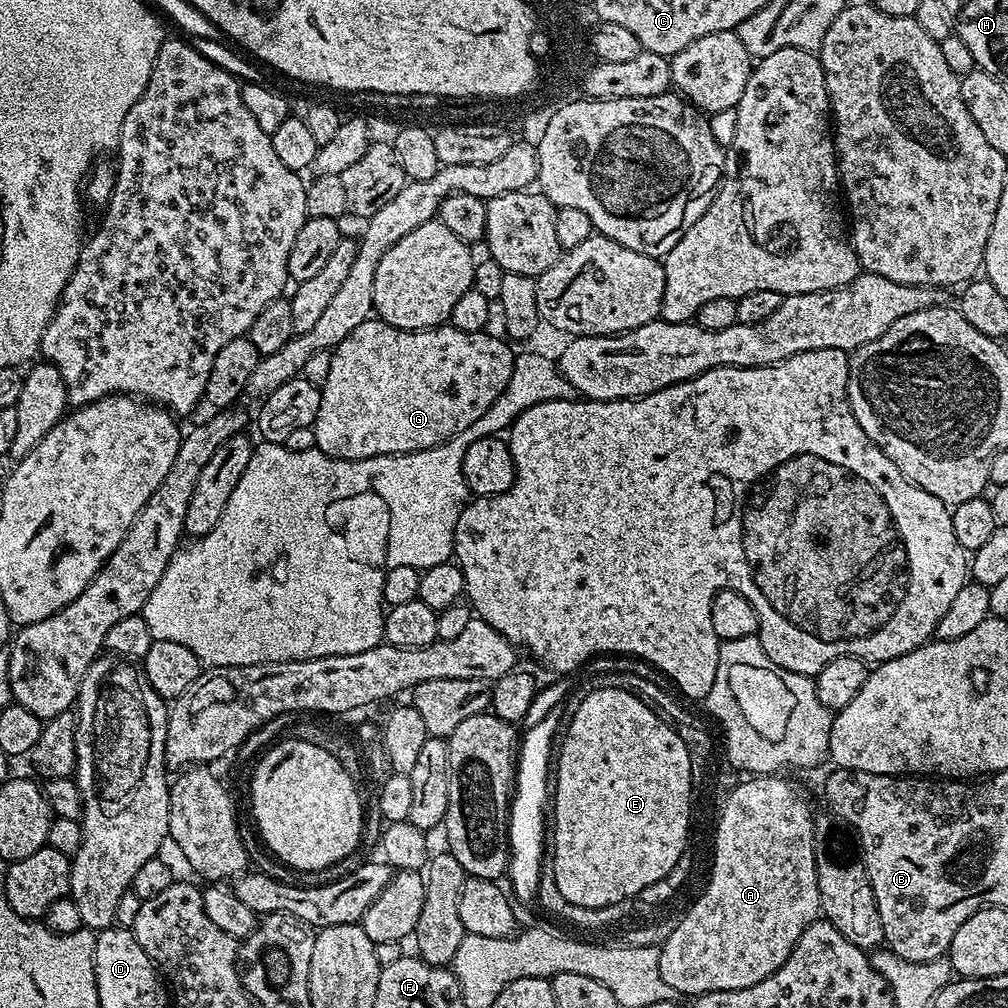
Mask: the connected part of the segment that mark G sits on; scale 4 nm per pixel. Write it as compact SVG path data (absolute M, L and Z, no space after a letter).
M370 318L362 322L362 326L358 326L358 330L350 333L331 353L332 361L328 364L328 373L325 374L324 384L322 383L320 388L321 408L314 423L315 447L339 460L365 460L371 456L396 456L400 452L426 450L444 444L451 436L457 436L459 432L478 422L478 418L482 418L486 410L490 410L490 406L500 397L502 390L506 390L510 382L514 352L511 352L498 337L488 335L487 331L463 332L451 326L419 330L396 328L393 324L387 324L385 320L379 318Z

